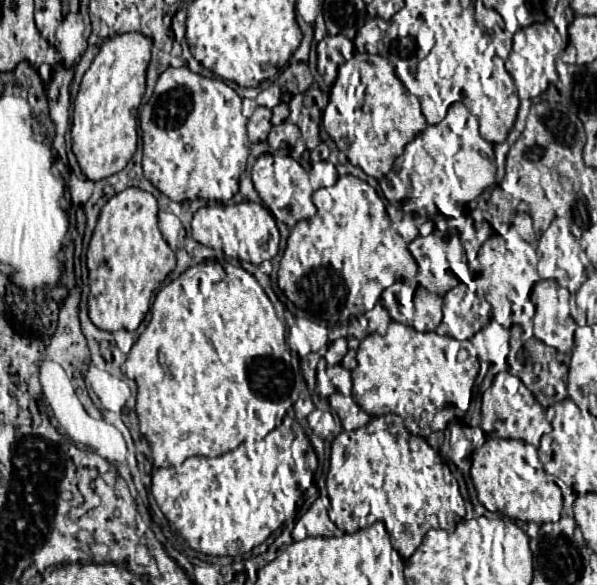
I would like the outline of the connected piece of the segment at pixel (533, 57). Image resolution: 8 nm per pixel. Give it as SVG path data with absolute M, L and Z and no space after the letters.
M522 28L514 34L514 48L506 60L506 70L514 80L520 100L540 96L548 82L544 78L544 44L534 28Z

